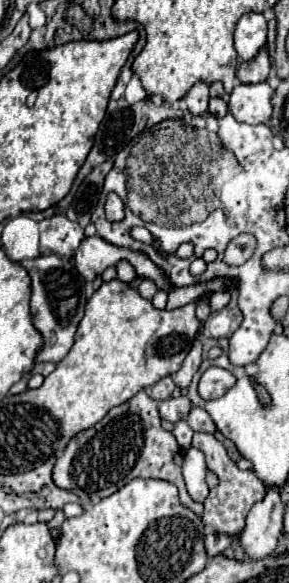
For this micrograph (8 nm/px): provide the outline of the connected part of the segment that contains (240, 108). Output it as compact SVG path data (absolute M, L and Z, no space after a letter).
M267 81L257 85L235 85L233 93L229 95L229 111L237 121L243 123L267 123L273 113L271 97L273 89Z

